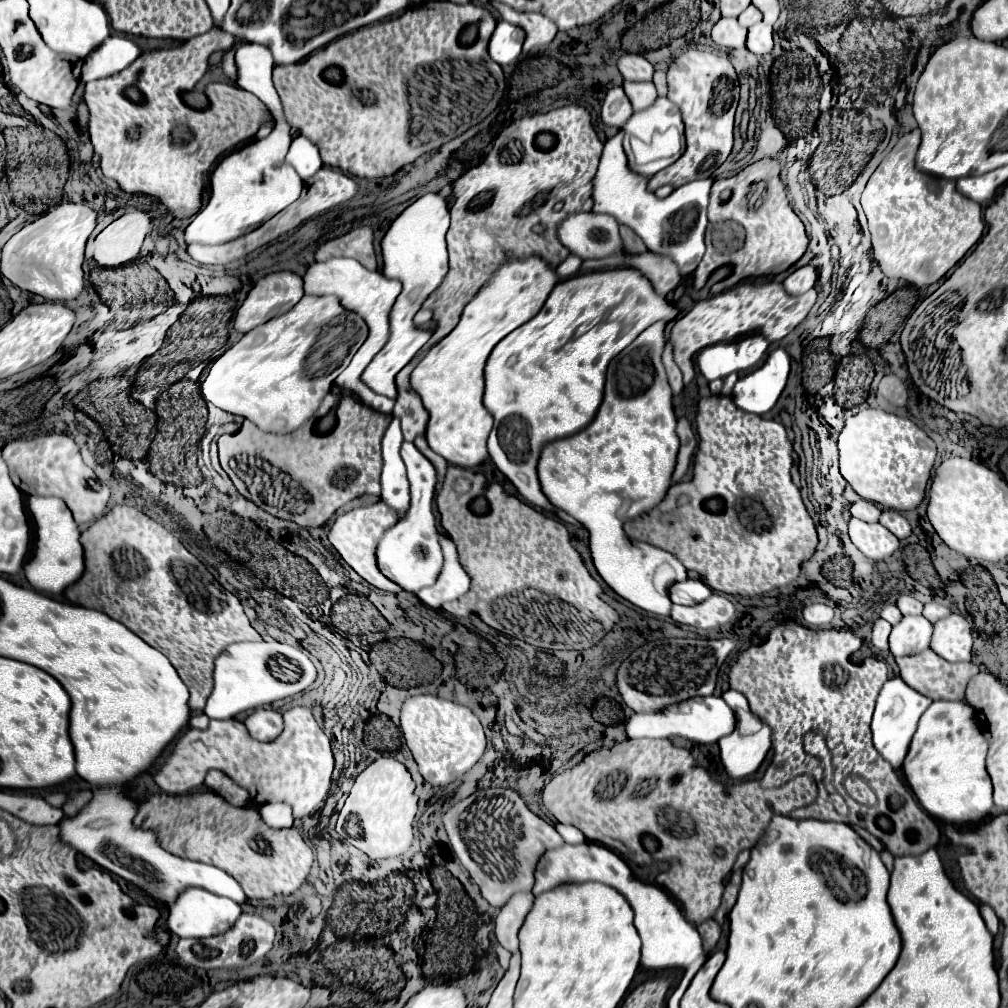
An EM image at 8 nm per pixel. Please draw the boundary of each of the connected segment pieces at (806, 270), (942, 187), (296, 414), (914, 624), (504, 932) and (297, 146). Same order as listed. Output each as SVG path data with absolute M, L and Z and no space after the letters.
M802 266L798 270L794 270L786 280L784 280L784 288L788 294L792 296L800 296L804 292L808 292L810 288L814 288L818 282L818 270L814 266Z
M920 130L904 134L894 150L880 162L862 192L868 216L874 260L888 278L902 278L916 288L940 282L984 232L982 210L956 192L954 180L934 180L914 168Z
M304 296L286 316L274 318L258 326L254 332L244 334L238 344L234 344L220 358L216 358L200 390L204 400L214 404L216 408L236 416L244 416L264 432L288 434L300 428L318 410L324 396L330 392L334 380L350 364L352 356L358 352L366 338L366 322L356 312L342 308L336 296Z
M904 616L890 634L890 652L894 656L920 654L930 646L934 626L924 616Z
M518 892L514 894L506 906L502 906L498 918L496 918L496 938L506 950L514 950L514 938L518 938L518 932L532 910L534 894L532 892Z
M294 136L286 162L294 166L294 170L306 180L322 168L322 160L318 148L306 136Z

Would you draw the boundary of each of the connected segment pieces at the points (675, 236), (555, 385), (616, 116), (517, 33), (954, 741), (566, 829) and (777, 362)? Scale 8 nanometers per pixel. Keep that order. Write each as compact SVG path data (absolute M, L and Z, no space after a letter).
M620 130L614 138L610 138L604 144L598 174L594 178L592 212L604 212L616 216L620 224L630 226L644 240L646 248L654 252L668 252L668 256L674 256L674 262L678 264L682 276L692 274L704 254L704 232L708 224L706 206L714 180L712 178L694 180L690 184L676 188L668 198L660 200L646 190L646 178L634 174L628 168L622 140L624 140L624 132Z
M628 266L595 270L560 280L550 292L538 316L534 316L498 342L498 346L490 354L484 372L484 406L494 416L494 428L488 438L488 454L496 468L518 488L518 492L530 504L552 512L548 498L542 494L536 470L542 446L584 430L596 416L602 402L606 366L610 364L610 360L618 356L642 330L658 320L670 322L678 314L680 308L666 296L658 294L652 282L642 276L642 272Z
M622 86L610 88L604 98L604 104L602 104L602 114L600 114L602 122L608 126L622 128L626 124L626 120L630 120L632 114L634 114L632 104L630 104L628 96L624 94Z
M500 20L490 38L488 52L492 60L498 62L500 66L516 64L522 54L522 44L524 44L524 30L506 20Z
M936 700L928 706L928 710L922 714L918 728L912 736L910 750L904 758L902 772L906 776L906 782L910 784L912 792L916 794L920 806L934 818L934 820L946 820L948 824L968 824L978 822L986 818L994 806L992 802L992 780L986 772L986 752L988 744L982 736L982 730L978 728L974 708L970 708L964 702L948 702L948 700Z
M558 824L556 830L560 832L560 836L568 842L568 844L582 844L586 842L586 836L576 828L576 826L566 826L566 824Z
M776 348L768 354L766 362L760 368L738 378L732 390L736 406L752 414L766 414L774 408L776 400L780 398L786 386L788 372L790 356L786 350Z

